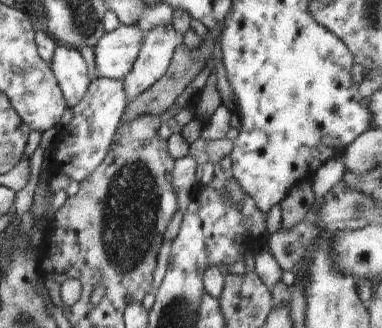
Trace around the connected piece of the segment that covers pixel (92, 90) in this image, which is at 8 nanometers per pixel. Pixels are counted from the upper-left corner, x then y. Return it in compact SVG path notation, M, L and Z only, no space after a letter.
M95 77L87 87L84 97L73 107L73 117L67 127L58 127L54 138L56 149L53 155L52 170L66 174L70 180L86 179L101 164L107 149L113 144L128 100L125 94L123 79Z

